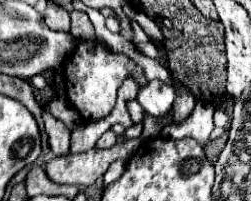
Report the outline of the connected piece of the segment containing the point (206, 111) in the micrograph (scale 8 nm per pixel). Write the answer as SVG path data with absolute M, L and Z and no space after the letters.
M197 103L191 117L181 125L169 125L161 131L161 135L173 137L173 139L185 139L193 137L195 141L209 141L209 135L213 131L213 111L215 107L211 103Z

